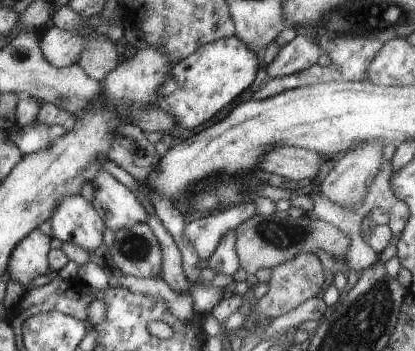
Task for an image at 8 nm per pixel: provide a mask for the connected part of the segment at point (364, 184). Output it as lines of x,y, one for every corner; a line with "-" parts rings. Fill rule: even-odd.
364,141
346,151
326,171
326,177
320,183
320,193
348,210
359,205
381,166
381,150
381,145

